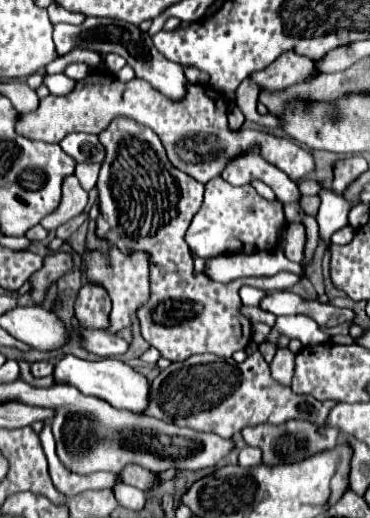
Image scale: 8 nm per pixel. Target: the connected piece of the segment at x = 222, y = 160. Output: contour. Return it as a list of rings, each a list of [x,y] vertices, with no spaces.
[[[100,72],[90,73],[88,77],[77,81],[68,95],[49,94],[40,99],[40,105],[34,113],[20,115],[16,131],[28,139],[60,143],[69,133],[98,135],[108,127],[110,119],[116,113],[150,127],[164,143],[170,163],[180,171],[192,175],[200,183],[208,183],[210,179],[220,177],[220,173],[232,159],[244,155],[256,145],[260,147],[264,159],[274,167],[282,169],[290,179],[302,179],[315,167],[312,155],[286,137],[274,137],[264,131],[232,131],[226,119],[226,99],[207,84],[204,86],[189,83],[188,95],[182,101],[174,103],[138,77],[126,83],[114,77],[105,77]]]

